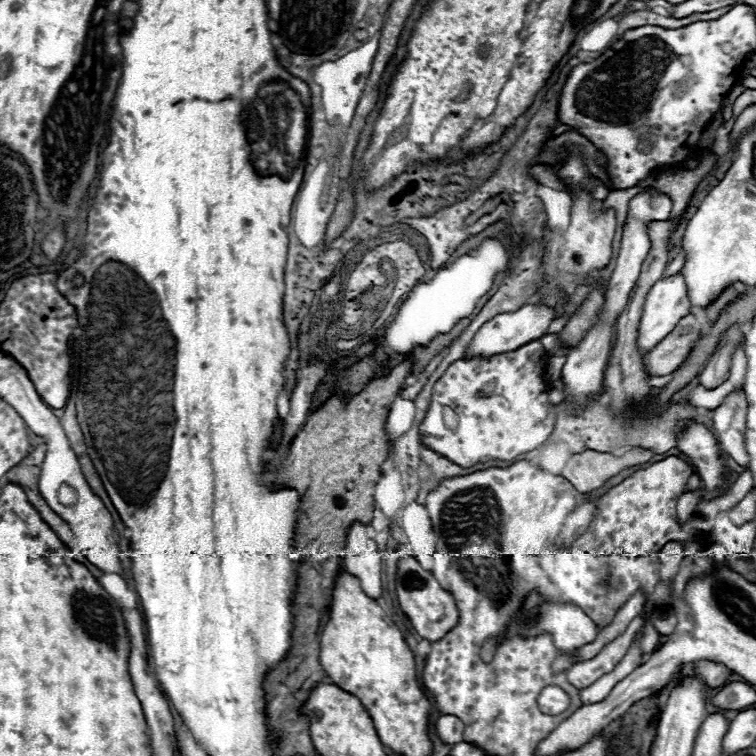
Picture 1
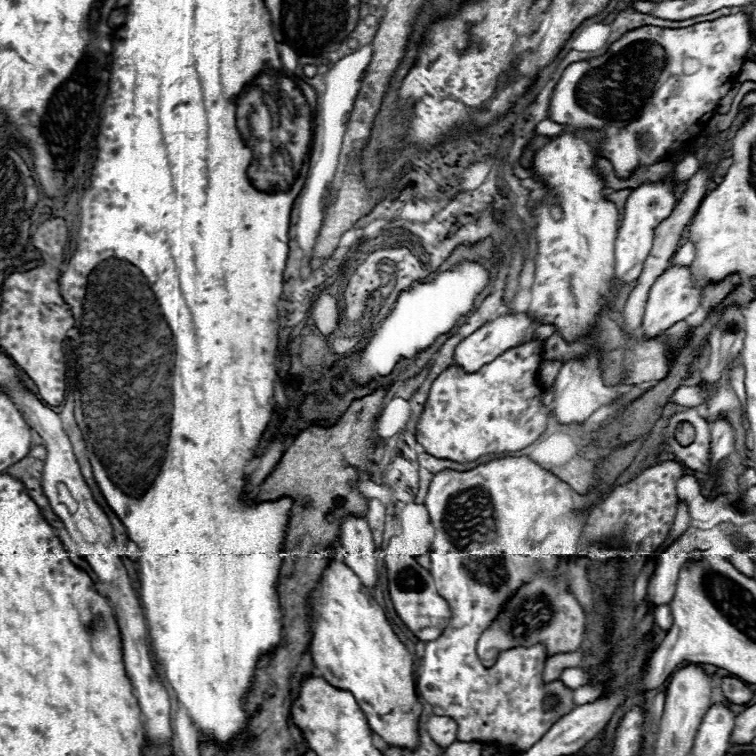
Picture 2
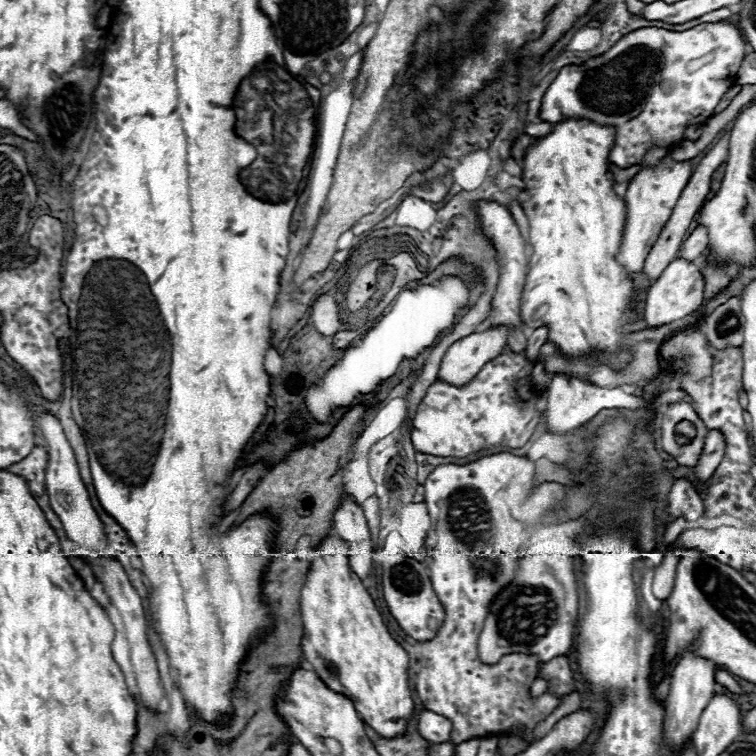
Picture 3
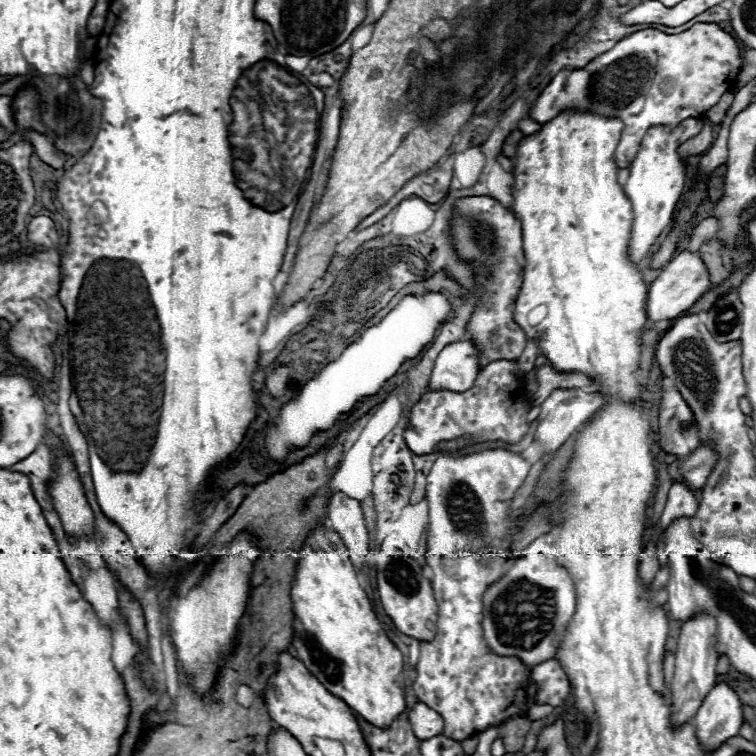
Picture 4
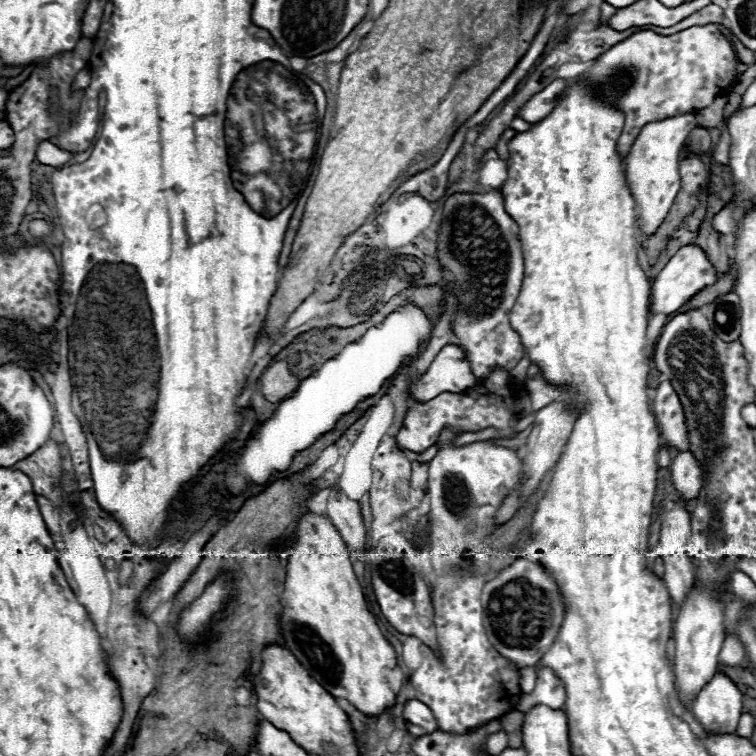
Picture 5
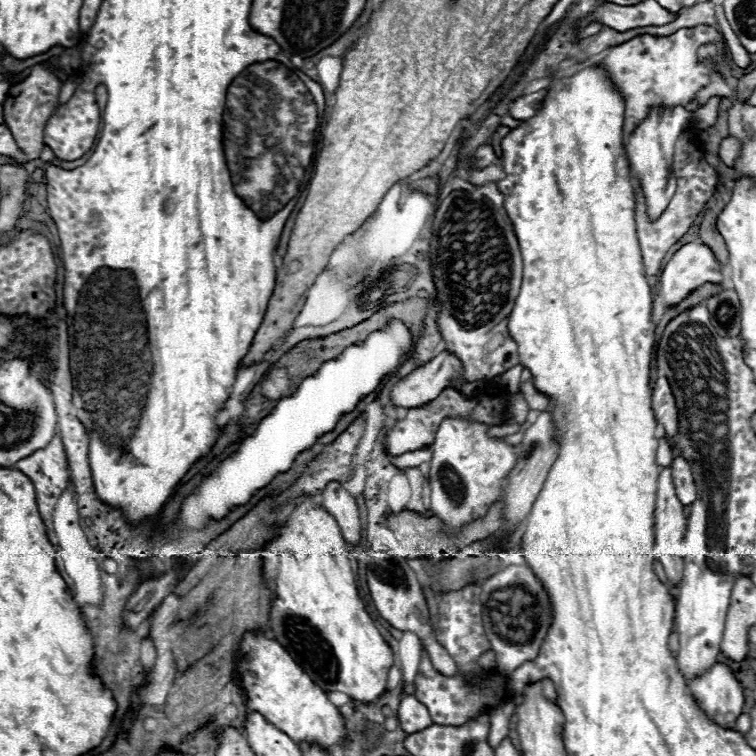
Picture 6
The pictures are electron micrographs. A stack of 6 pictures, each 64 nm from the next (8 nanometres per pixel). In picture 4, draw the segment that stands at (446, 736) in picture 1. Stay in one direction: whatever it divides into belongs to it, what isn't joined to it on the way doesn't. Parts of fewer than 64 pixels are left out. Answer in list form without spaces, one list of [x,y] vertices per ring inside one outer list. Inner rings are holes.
[[[422,702],[414,704],[414,708],[410,710],[408,716],[410,716],[410,724],[412,724],[416,738],[420,738],[420,740],[432,738],[432,736],[444,732],[444,720],[440,718],[440,714],[436,714],[432,708],[424,706]]]

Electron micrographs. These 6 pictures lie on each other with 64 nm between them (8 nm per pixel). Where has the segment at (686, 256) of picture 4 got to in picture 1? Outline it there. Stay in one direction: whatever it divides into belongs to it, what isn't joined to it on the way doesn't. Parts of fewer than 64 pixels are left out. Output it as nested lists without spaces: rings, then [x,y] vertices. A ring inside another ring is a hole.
[[[680,274],[658,280],[656,286],[652,286],[652,290],[648,292],[648,298],[644,302],[644,314],[640,318],[640,326],[638,326],[638,338],[636,338],[636,346],[640,352],[650,352],[660,340],[664,340],[678,324],[680,318],[684,318],[690,312],[690,300],[688,300],[688,292],[686,292],[686,282]]]

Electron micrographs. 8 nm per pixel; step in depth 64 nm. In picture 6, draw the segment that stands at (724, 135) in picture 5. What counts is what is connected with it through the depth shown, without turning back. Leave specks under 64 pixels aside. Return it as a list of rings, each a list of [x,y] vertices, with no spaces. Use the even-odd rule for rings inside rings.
[[[728,136],[728,138],[722,140],[718,156],[720,156],[720,160],[722,160],[724,164],[734,164],[734,160],[736,160],[736,156],[738,156],[738,150],[740,150],[740,142],[738,142],[734,136]]]

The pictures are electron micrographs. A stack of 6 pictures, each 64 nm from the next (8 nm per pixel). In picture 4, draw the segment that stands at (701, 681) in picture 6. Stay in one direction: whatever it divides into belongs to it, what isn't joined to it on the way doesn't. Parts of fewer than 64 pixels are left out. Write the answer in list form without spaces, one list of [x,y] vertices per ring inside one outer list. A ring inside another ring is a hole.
[[[724,682],[712,688],[712,692],[704,698],[696,718],[696,738],[700,746],[710,752],[720,748],[728,738],[738,736],[744,714],[738,694]]]

